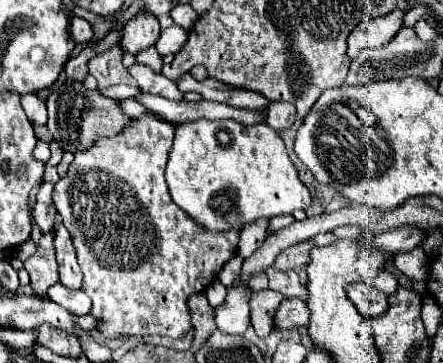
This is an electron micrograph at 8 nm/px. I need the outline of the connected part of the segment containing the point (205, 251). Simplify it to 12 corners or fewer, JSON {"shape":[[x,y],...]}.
{"shape":[[172,124],[76,152],[52,200],[108,338],[184,336],[238,250],[170,200]]}

